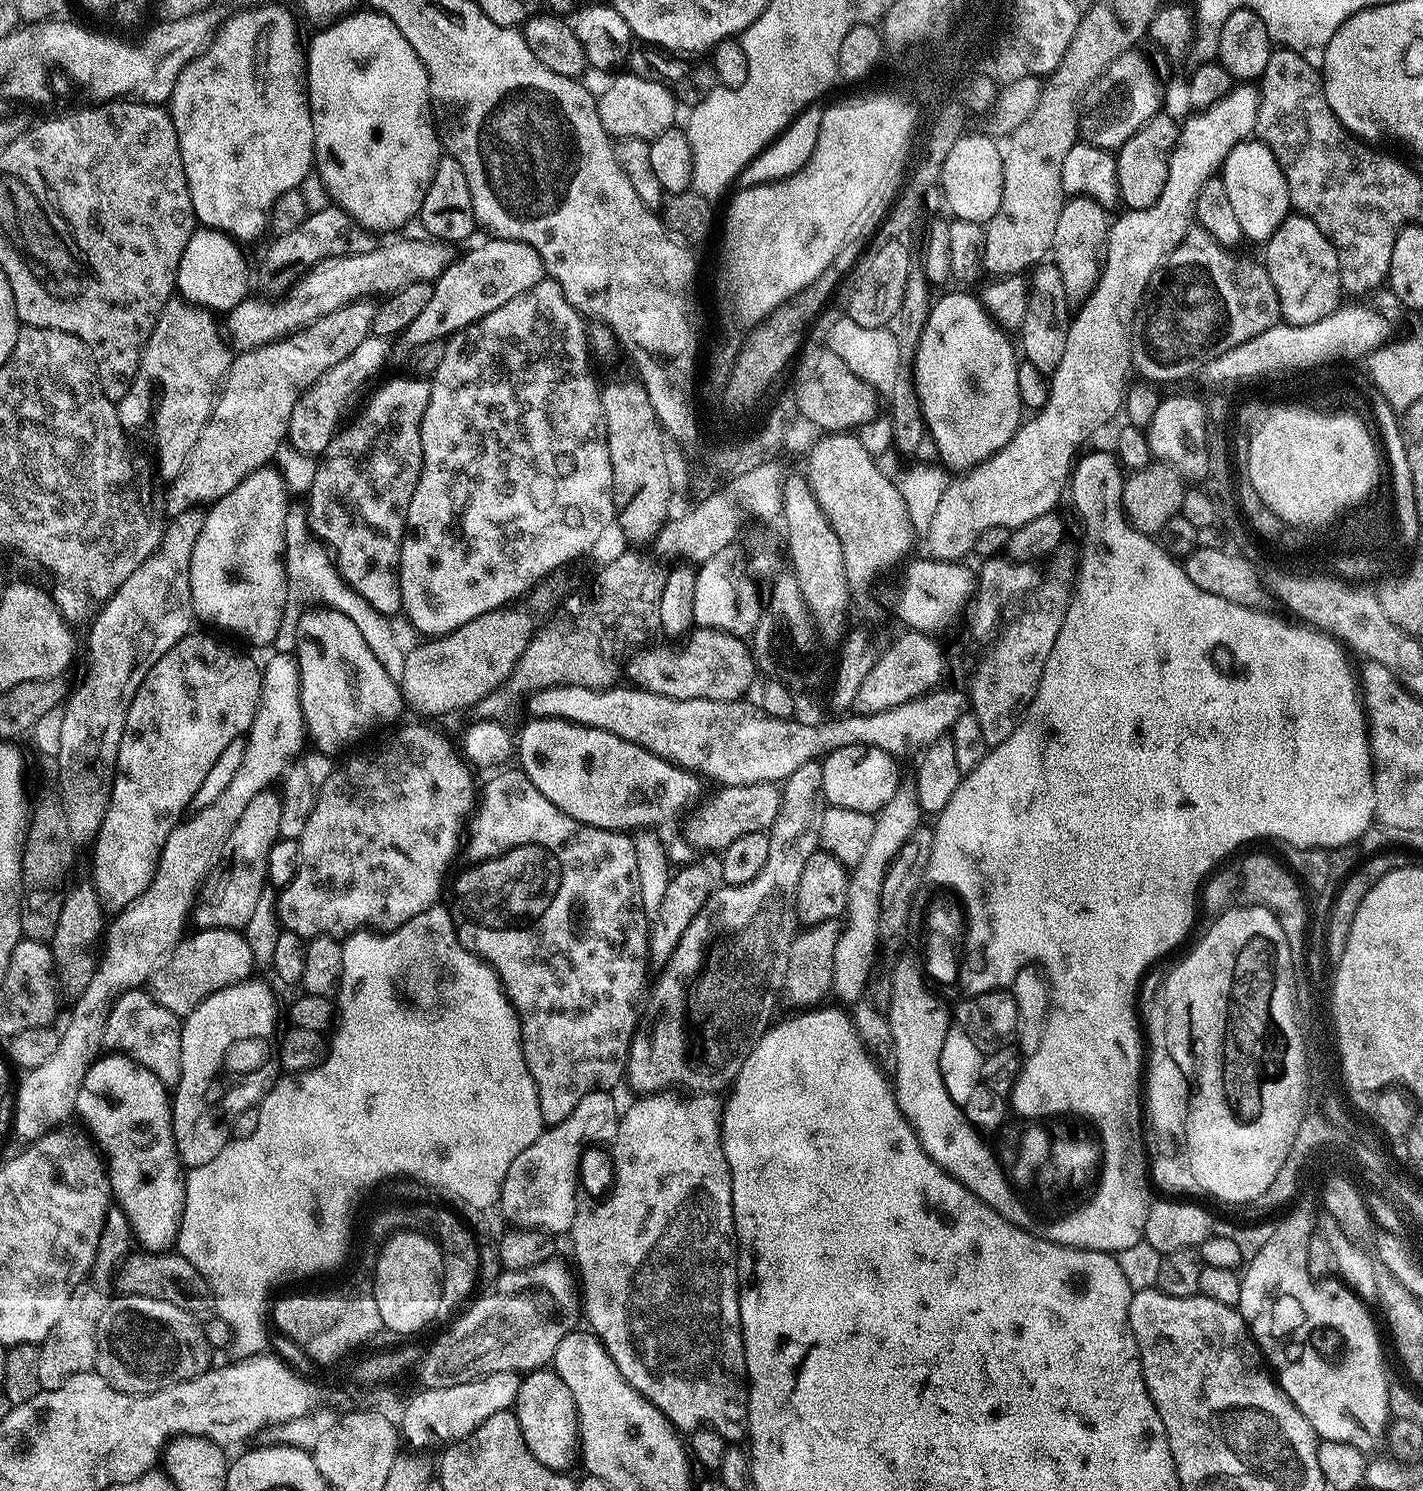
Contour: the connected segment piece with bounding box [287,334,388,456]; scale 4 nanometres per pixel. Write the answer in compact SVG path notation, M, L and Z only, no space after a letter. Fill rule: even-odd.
M369 334L349 357L342 359L330 370L326 370L317 382L312 383L303 392L298 402L294 404L287 434L289 445L292 444L291 449L295 453L320 456L327 451L329 443L339 429L338 422L344 404L363 386L367 378L379 372L384 360L386 364L387 354L387 341L383 337Z

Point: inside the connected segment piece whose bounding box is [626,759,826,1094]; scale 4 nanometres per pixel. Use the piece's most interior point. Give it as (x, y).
(714, 1000)

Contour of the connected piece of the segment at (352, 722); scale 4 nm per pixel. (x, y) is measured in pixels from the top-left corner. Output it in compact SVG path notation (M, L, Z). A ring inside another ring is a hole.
M323 610L324 612L308 612L296 628L304 639L305 648L295 649L296 671L300 673L300 705L304 715L304 726L307 739L315 751L329 758L336 758L339 752L347 750L351 744L364 740L375 728L388 728L403 712L406 712L404 696L400 693L397 681L382 670L378 658L370 651L370 646L362 639L358 626L350 622L340 612Z

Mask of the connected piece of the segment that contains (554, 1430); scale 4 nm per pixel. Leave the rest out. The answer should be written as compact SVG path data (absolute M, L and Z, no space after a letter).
M548 1366L527 1373L521 1379L514 1403L514 1415L520 1427L528 1452L542 1462L542 1466L564 1472L578 1456L579 1422L576 1417L574 1398L566 1382Z

